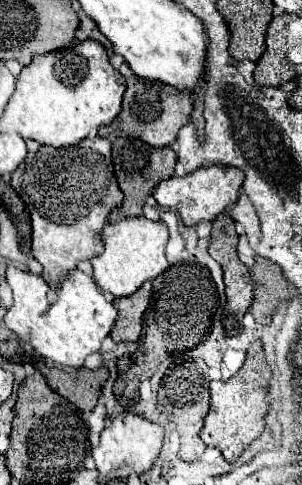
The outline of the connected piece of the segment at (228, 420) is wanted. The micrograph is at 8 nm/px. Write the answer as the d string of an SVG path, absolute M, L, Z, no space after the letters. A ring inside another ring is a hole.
M254 341L248 349L244 367L234 377L224 381L212 380L209 382L210 409L204 419L202 433L200 433L202 441L206 445L218 447L220 451L232 449L232 443L240 443L238 445L238 455L240 455L254 439L258 439L264 429L264 415L268 409L268 405L264 403L268 379L270 379L270 367L264 359L262 345L260 345L260 341ZM240 425L242 425L242 431L240 431Z

